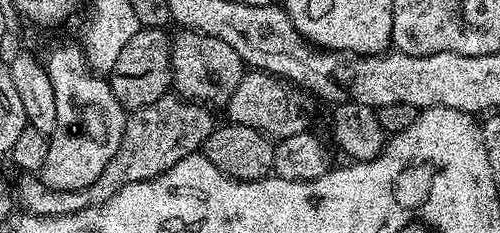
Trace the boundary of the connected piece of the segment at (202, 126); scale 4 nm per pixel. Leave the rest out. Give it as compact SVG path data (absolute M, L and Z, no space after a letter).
M167 94L152 102L152 106L135 108L127 115L116 154L112 154L108 166L104 166L96 182L80 190L52 190L37 175L26 174L21 177L18 188L16 184L17 203L23 213L31 216L64 216L100 206L124 190L124 186L132 182L155 180L176 166L176 162L195 155L216 127L216 121L209 114L205 107L184 100L177 94Z

